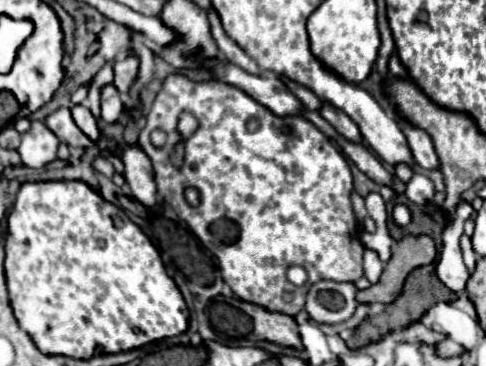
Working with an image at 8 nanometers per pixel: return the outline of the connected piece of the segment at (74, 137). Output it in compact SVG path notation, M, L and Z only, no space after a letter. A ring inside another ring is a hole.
M58 109L54 111L52 115L46 117L46 125L48 129L60 139L60 141L66 141L70 147L94 147L94 141L84 135L78 125L74 123L72 115L70 115L70 109Z

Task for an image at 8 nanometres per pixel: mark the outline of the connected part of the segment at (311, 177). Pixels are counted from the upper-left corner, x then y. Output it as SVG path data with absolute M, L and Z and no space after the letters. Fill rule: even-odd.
M172 73L164 79L162 89L154 99L154 105L146 117L146 125L140 131L138 143L152 159L158 197L166 205L170 205L178 213L178 217L188 223L196 237L218 257L222 279L240 299L262 305L268 311L296 315L304 307L306 293L312 283L320 279L358 281L364 275L364 245L360 241L360 227L356 223L350 201L350 165L346 157L332 145L332 141L304 117L278 117L232 85L220 81L194 81L182 73ZM182 111L190 111L196 117L198 129L184 141L184 165L182 169L176 169L170 163L170 151L176 143L182 141L182 135L178 133L178 117ZM250 119L256 119L260 123L256 131L248 129L246 123ZM154 129L166 133L166 143L162 147L154 147L150 143L150 133ZM188 185L194 185L200 191L198 207L190 207L184 199L184 187ZM222 219L232 225L214 227ZM290 265L300 265L306 269L308 281L302 287L296 287L288 281L286 271ZM284 291L294 293L294 299L290 303L282 299Z

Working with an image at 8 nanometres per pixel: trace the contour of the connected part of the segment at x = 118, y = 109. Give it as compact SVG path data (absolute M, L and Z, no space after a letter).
M106 85L102 89L102 119L106 123L114 123L120 119L124 111L124 103L120 99L120 93L114 85Z

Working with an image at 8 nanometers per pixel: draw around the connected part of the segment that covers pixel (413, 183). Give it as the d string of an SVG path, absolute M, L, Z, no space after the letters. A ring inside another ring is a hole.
M414 175L410 181L408 181L408 185L406 185L406 191L404 191L404 195L412 201L412 203L416 203L416 205L426 205L426 203L430 203L432 199L434 199L434 185L432 185L432 181L428 179L428 177L424 177L424 175Z

